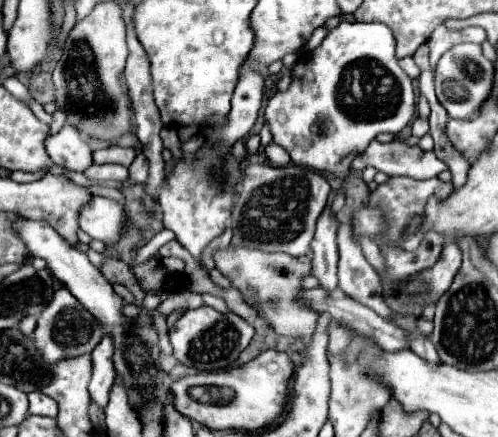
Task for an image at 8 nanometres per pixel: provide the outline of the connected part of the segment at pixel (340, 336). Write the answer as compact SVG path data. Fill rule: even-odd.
M330 324L328 334L330 334L328 348L330 348L330 352L334 352L334 354L338 354L340 350L344 350L344 348L348 346L348 342L350 342L350 332L344 330L342 326L334 326L334 324Z

